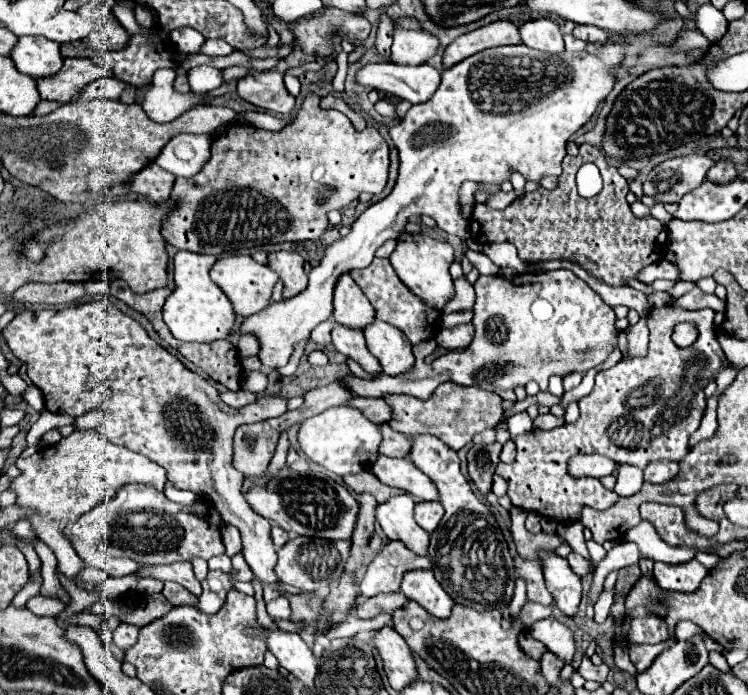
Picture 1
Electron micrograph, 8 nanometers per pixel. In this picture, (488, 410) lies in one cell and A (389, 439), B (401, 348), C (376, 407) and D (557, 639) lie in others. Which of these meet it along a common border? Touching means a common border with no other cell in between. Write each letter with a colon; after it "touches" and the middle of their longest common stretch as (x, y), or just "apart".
A: touches (397, 431)
B: apart
C: touches (389, 407)
D: apart

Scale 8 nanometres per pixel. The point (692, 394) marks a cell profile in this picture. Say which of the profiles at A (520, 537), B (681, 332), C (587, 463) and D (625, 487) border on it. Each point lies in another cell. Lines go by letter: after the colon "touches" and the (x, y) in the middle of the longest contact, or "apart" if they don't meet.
A: touches (520, 507)
B: touches (682, 323)
C: touches (592, 454)
D: touches (631, 465)

